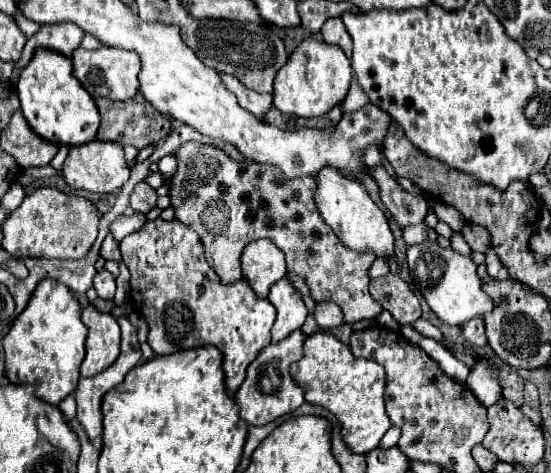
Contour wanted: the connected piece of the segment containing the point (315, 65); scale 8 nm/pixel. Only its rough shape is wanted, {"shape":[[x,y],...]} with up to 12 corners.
{"shape":[[306,39],[274,81],[274,107],[320,117],[352,81],[342,49]]}

